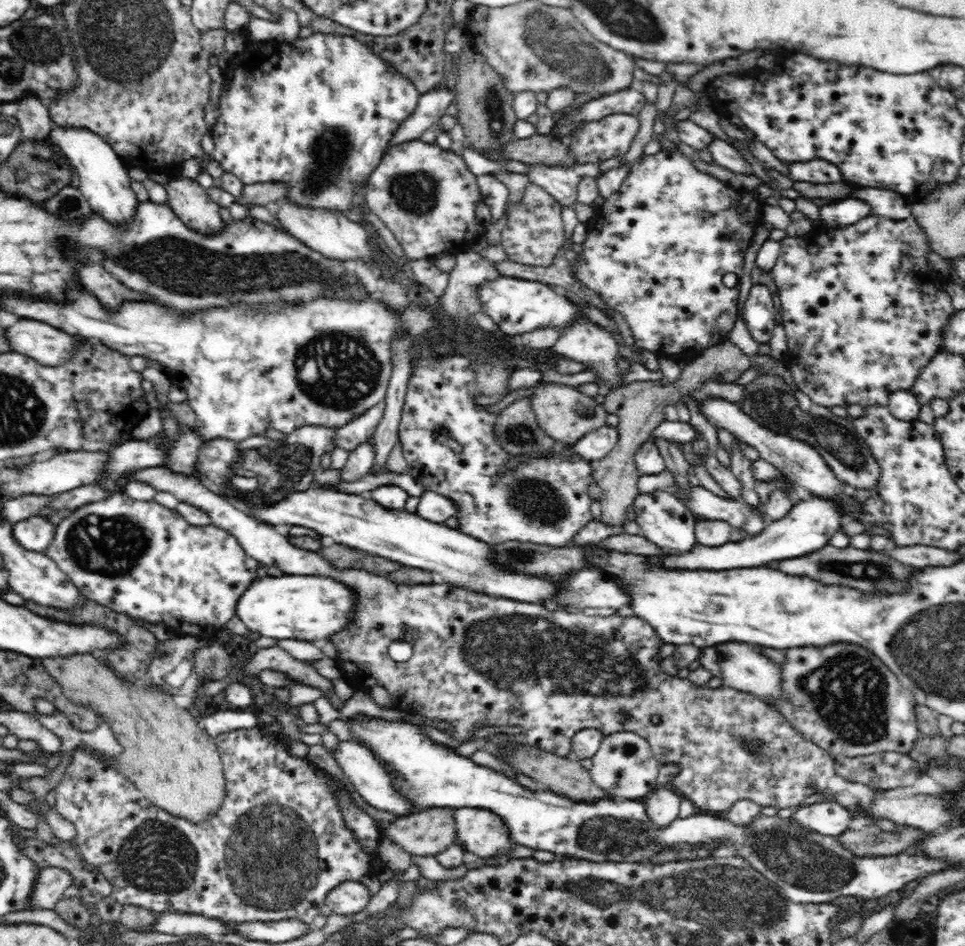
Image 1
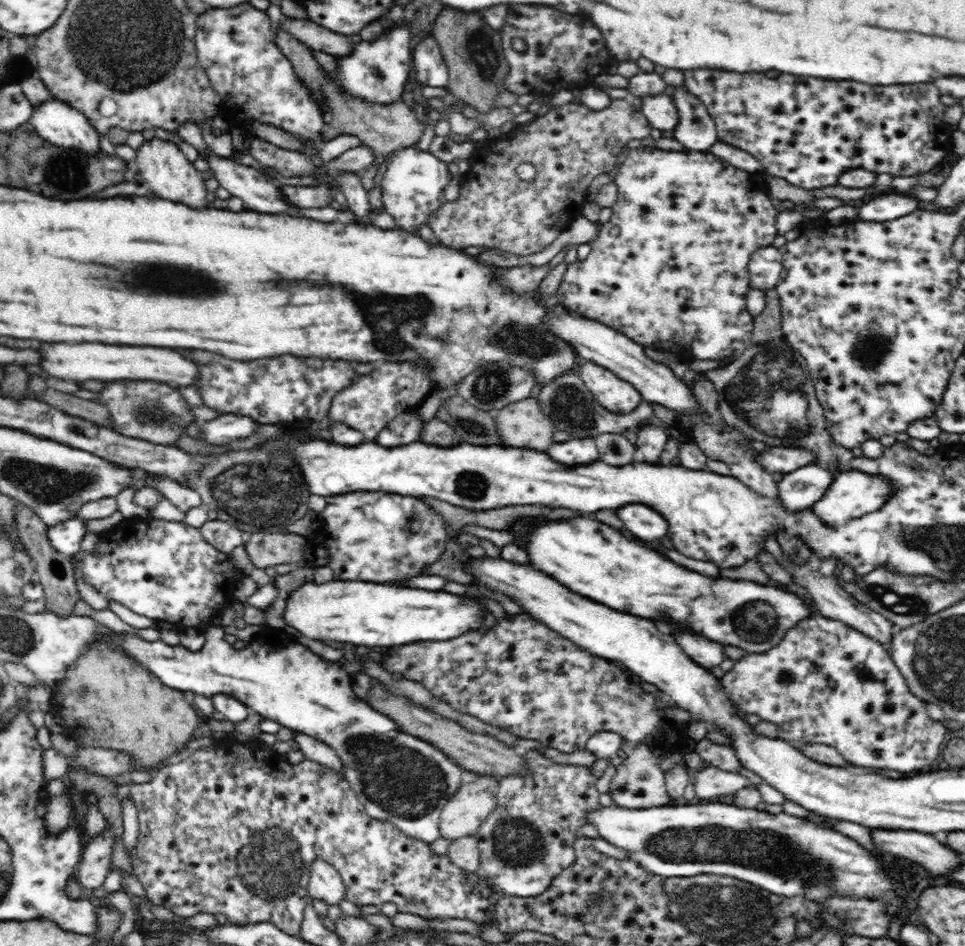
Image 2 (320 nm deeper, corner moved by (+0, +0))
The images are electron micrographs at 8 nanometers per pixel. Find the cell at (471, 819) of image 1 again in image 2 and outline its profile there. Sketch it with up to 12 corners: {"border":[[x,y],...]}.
{"border":[[524,754],[480,824],[504,895],[540,896],[600,808],[590,767]]}

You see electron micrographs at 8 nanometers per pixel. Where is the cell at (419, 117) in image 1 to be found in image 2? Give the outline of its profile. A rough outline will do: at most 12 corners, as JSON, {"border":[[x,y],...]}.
{"border":[[322,179],[316,187],[281,185],[291,206],[324,208],[335,199]]}

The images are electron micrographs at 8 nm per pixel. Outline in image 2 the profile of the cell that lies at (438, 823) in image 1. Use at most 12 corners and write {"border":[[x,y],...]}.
{"border":[[467,774],[443,806],[438,833],[475,835],[494,812],[497,776]]}

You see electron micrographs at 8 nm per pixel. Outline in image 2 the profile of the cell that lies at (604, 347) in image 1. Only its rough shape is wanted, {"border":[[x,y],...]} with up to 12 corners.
{"border":[[583,360],[586,388],[606,410],[628,414],[642,402],[628,381]]}

